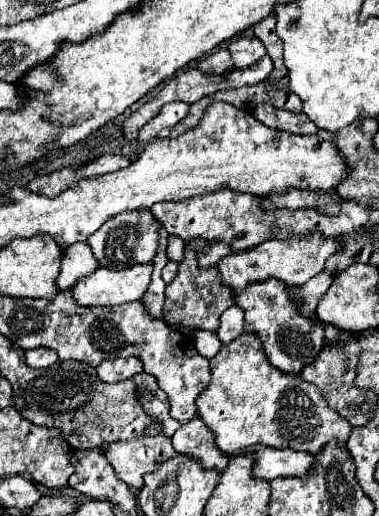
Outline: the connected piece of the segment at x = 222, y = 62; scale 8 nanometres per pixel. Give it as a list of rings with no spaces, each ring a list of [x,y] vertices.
[[[218,49],[198,61],[198,69],[204,73],[228,73],[234,69],[230,53],[226,49]]]

